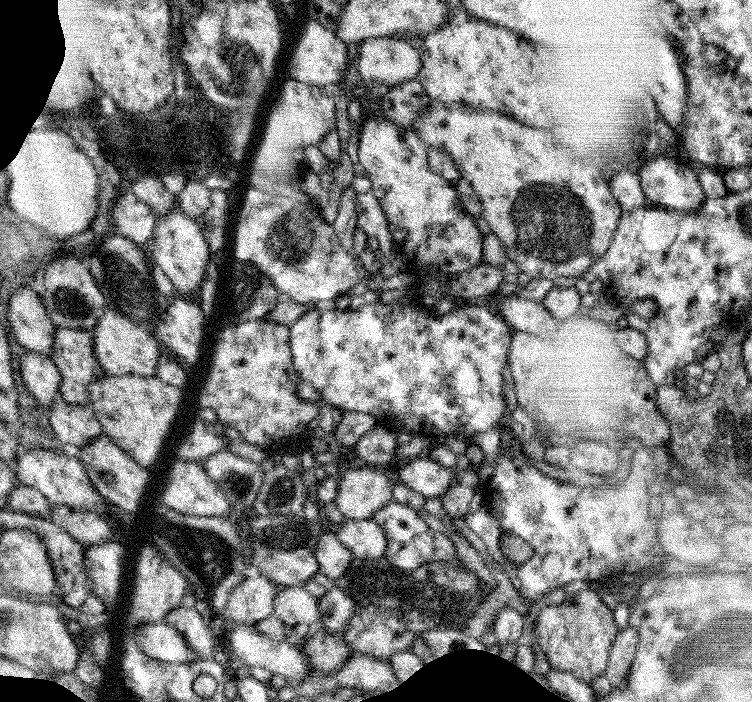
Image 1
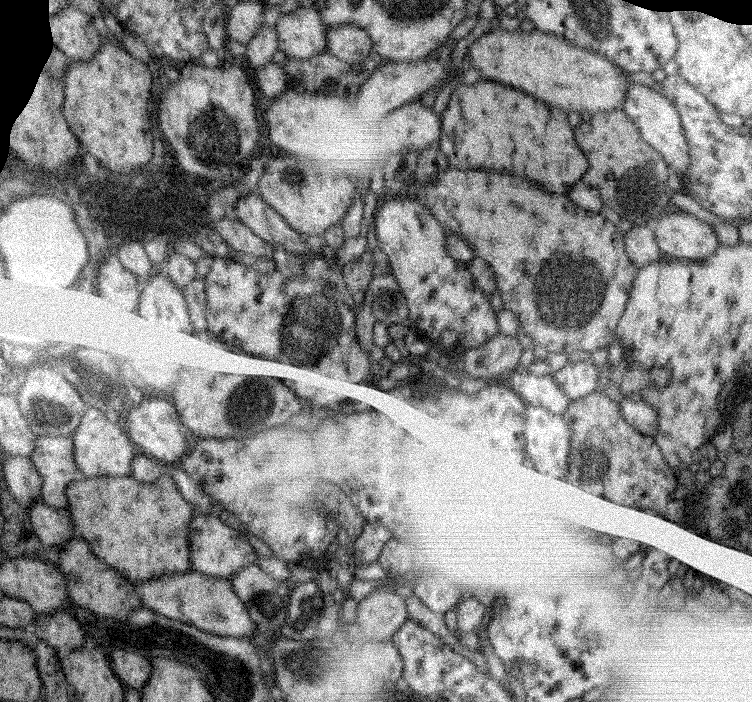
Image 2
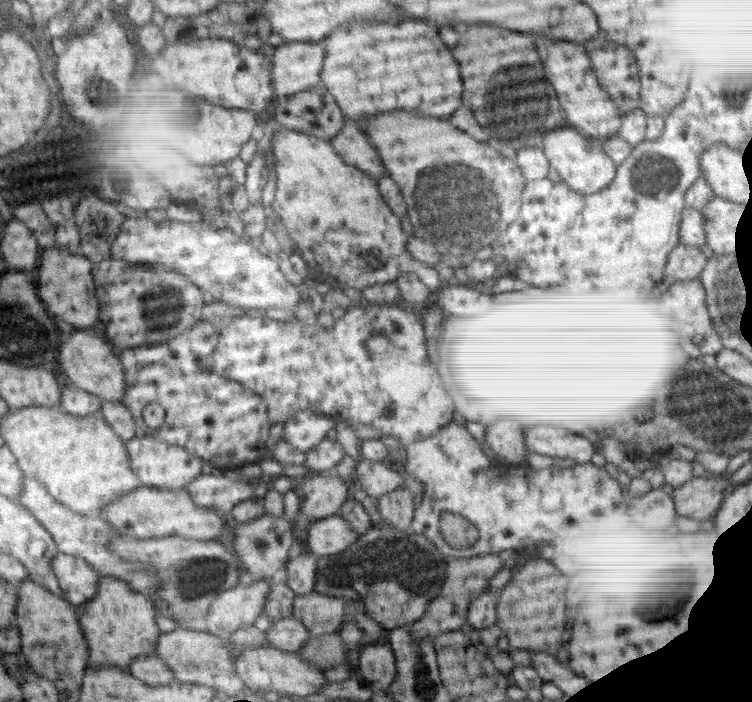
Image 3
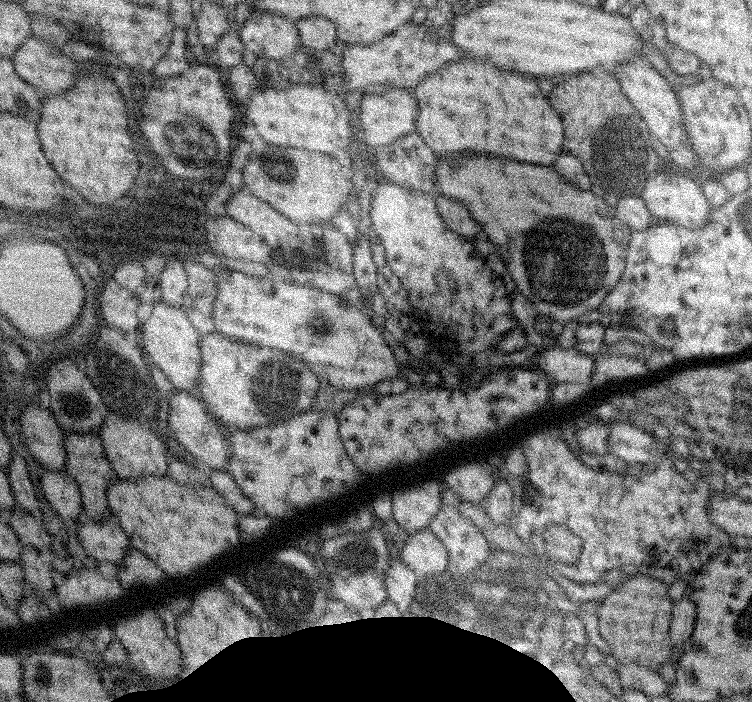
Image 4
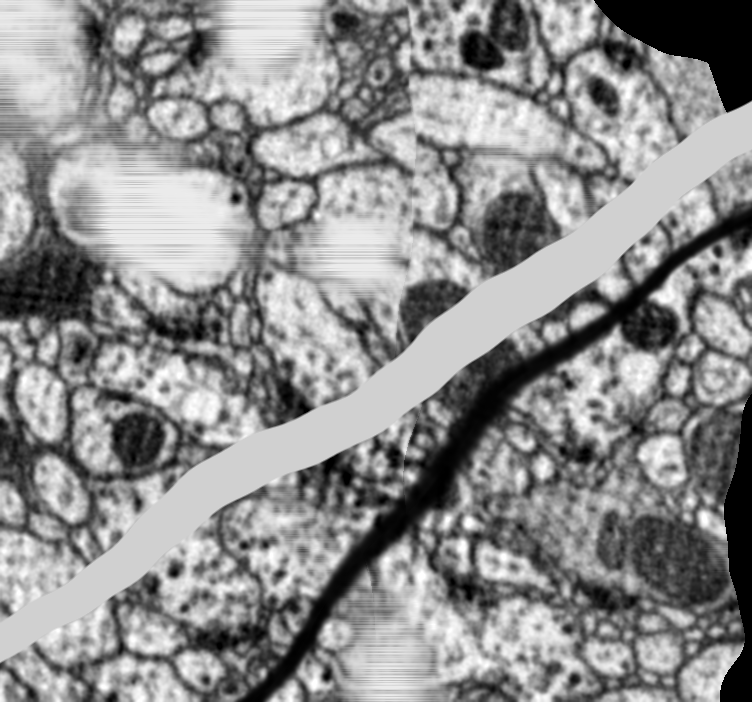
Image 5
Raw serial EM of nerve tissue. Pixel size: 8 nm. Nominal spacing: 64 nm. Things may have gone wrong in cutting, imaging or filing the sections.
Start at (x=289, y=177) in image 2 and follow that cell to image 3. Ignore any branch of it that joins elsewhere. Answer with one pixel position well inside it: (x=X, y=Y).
(x=207, y=134)

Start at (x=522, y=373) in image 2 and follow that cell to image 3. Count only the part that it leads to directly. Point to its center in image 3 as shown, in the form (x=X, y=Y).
(x=455, y=302)

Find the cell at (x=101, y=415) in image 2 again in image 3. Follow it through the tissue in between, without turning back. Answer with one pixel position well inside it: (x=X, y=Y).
(x=23, y=387)

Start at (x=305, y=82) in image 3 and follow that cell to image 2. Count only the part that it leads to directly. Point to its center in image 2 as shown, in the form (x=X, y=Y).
(x=416, y=126)

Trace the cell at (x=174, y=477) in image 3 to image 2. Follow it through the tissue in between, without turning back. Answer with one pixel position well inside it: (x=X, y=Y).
(x=215, y=549)

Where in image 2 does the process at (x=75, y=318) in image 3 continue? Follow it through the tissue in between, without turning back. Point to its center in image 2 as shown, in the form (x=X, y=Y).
(x=166, y=321)

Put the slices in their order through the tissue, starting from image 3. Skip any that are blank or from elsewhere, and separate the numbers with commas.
3, 5, 4, 1, 2

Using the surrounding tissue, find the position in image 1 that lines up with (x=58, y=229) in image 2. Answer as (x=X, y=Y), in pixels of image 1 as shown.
(x=66, y=161)

